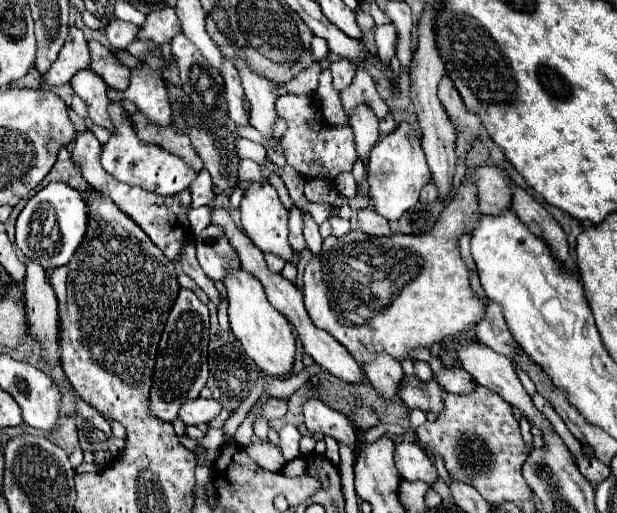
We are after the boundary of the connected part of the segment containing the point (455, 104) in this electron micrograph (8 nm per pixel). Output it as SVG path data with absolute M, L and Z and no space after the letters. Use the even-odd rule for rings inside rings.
M448 75L442 77L440 85L438 85L438 95L440 95L440 101L442 105L446 107L452 123L456 125L458 129L458 169L456 169L456 177L454 177L454 187L460 185L462 181L462 175L464 175L464 155L468 151L468 143L472 141L472 135L476 135L476 131L480 131L482 123L480 123L480 117L476 117L474 113L470 113L458 93L458 89L454 87L452 79Z

